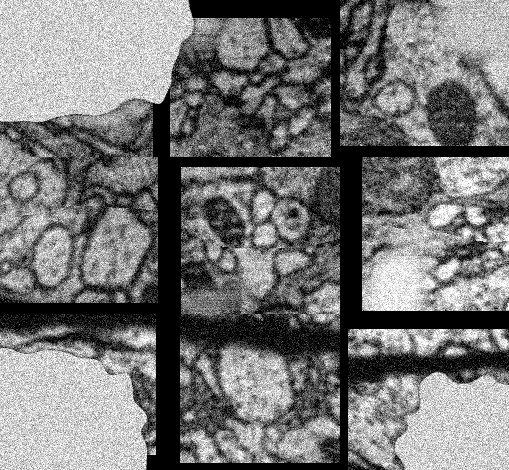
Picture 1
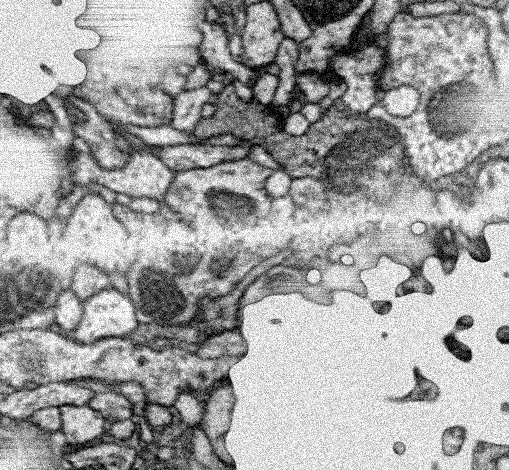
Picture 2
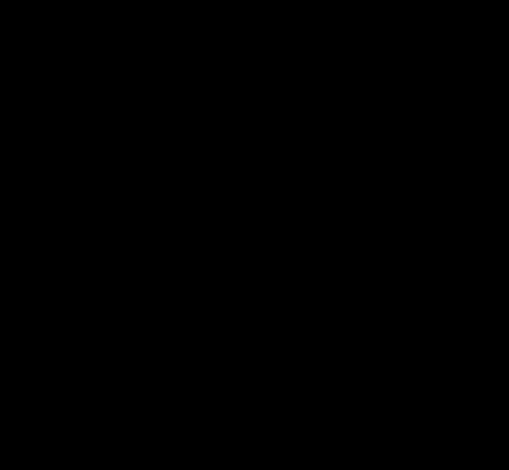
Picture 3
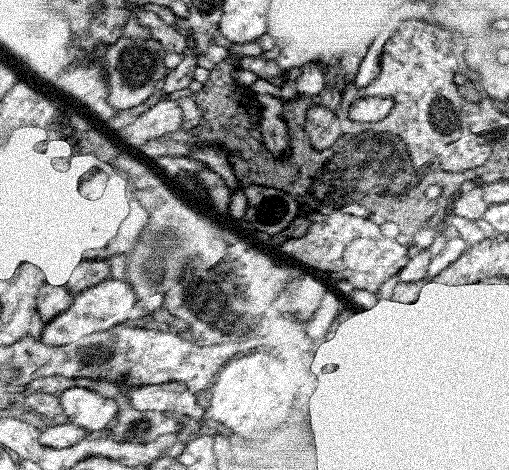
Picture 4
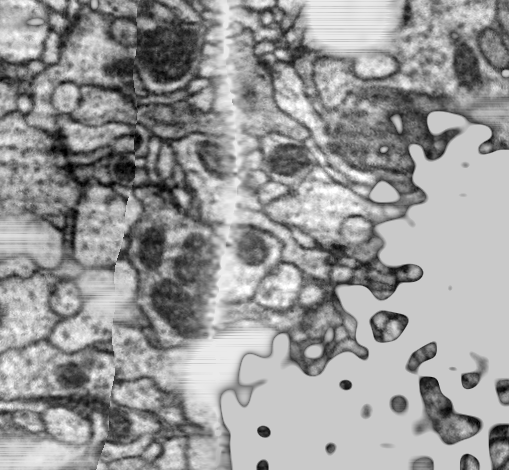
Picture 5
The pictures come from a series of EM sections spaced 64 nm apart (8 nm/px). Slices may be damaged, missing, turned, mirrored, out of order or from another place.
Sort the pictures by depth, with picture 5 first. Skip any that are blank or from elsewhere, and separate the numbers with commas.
5, 4, 1, 2

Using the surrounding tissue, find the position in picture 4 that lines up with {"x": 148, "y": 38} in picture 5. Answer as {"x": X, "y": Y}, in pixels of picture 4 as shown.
{"x": 109, "y": 53}

